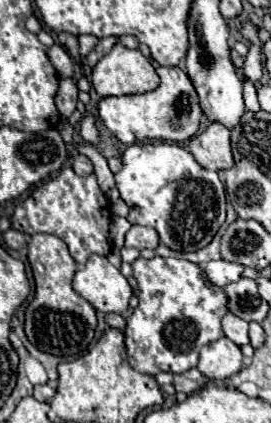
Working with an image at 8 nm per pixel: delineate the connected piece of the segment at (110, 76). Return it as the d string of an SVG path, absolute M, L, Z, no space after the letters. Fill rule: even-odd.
M115 44L113 50L93 68L91 82L97 94L107 98L155 90L159 86L159 76L139 50Z

